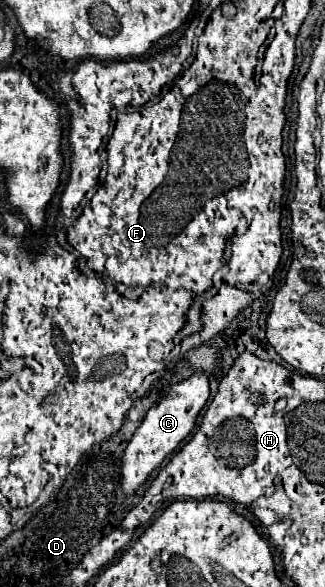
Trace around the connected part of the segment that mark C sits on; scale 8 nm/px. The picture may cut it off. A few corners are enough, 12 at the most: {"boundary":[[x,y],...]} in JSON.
{"boundary":[[196,372],[148,410],[122,456],[134,496],[190,434],[208,396]]}

